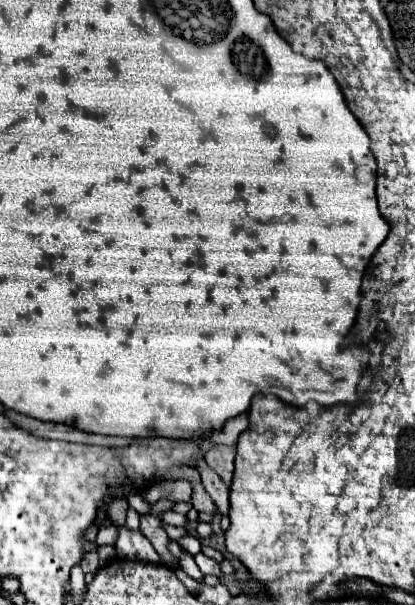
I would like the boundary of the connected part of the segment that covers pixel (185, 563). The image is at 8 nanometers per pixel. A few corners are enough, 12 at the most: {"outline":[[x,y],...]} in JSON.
{"outline":[[183,549],[179,567],[196,581],[204,575],[194,557]]}

